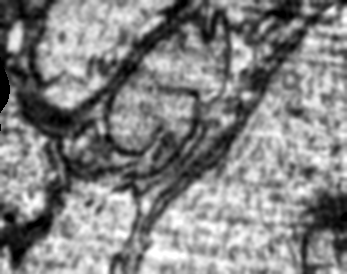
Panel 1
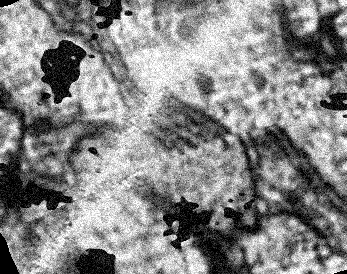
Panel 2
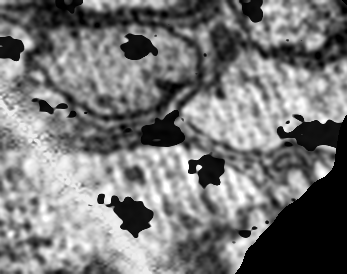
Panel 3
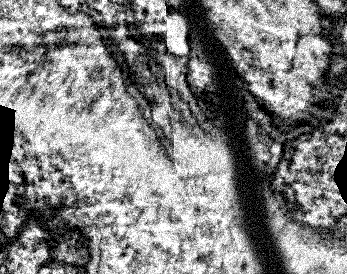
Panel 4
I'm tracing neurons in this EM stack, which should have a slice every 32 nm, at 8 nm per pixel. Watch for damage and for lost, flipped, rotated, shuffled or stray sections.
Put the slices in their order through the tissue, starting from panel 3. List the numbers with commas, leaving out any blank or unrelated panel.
3, 2, 1, 4

